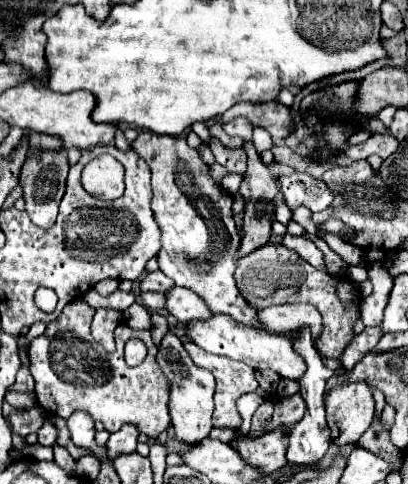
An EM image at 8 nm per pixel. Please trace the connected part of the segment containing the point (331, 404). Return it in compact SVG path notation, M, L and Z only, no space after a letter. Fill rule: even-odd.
M355 382L347 386L335 386L325 400L325 410L333 442L349 444L357 442L371 426L375 400L365 382Z

